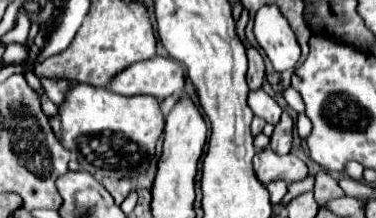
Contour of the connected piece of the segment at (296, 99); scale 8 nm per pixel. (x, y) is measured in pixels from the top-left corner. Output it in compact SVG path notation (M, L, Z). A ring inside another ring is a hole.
M289 87L287 91L283 91L283 97L285 97L285 101L289 103L289 107L293 107L297 113L305 113L305 109L303 109L303 99L299 97L299 93L295 93L293 87Z

